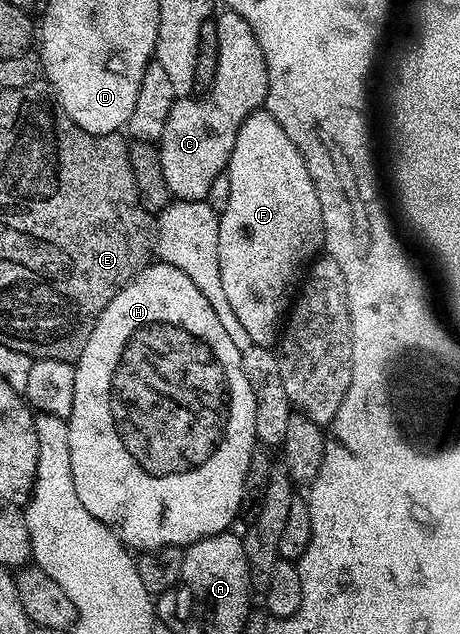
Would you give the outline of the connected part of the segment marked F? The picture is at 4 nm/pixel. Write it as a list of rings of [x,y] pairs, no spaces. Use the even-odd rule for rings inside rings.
[[[265,109],[254,111],[246,118],[244,125],[240,125],[240,133],[236,133],[236,145],[232,149],[228,174],[228,205],[220,213],[219,221],[220,294],[226,298],[235,321],[250,338],[249,342],[254,345],[270,345],[279,334],[280,324],[288,311],[292,288],[300,272],[304,265],[309,264],[323,250],[320,197],[316,197],[316,185],[308,173],[308,165],[300,149],[292,145],[288,133],[280,129],[280,121],[276,121],[276,117],[272,117]]]

